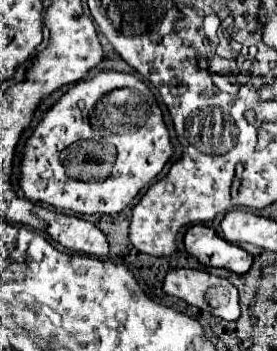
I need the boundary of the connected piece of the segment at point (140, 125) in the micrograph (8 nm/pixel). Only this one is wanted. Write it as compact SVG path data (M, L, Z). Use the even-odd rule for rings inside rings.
M114 70L98 72L94 78L73 85L46 111L26 142L20 164L24 196L76 214L116 214L126 208L174 154L162 110L156 102L150 104L146 96L150 96L150 88L142 80ZM116 88L132 88L140 92L140 100L102 100L104 94Z

